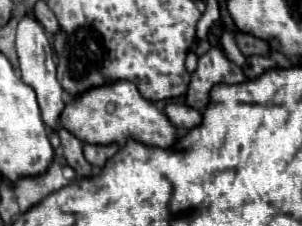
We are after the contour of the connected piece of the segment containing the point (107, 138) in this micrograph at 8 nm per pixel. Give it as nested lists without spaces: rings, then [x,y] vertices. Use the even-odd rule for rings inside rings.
[[[116,81],[114,85],[90,89],[90,93],[82,93],[82,97],[72,97],[60,113],[60,125],[64,125],[80,141],[96,145],[116,143],[122,147],[126,145],[126,137],[132,137],[144,145],[166,149],[178,139],[176,127],[168,121],[168,117],[146,101],[130,81]]]

